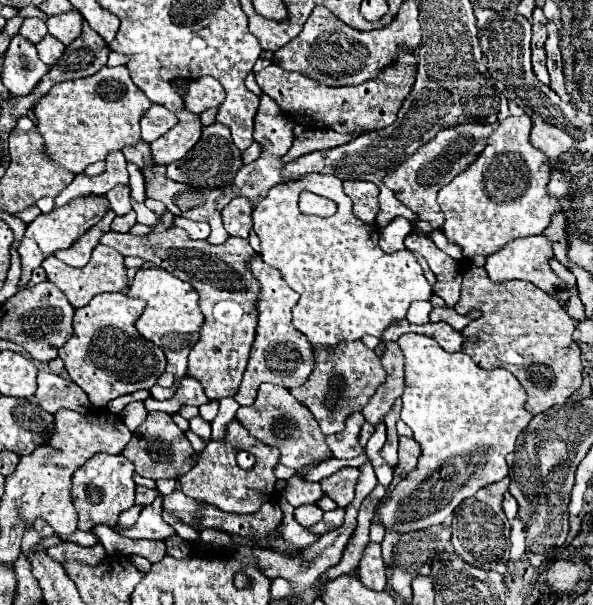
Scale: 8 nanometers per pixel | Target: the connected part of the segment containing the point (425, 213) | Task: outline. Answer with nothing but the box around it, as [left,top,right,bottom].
[383,123,493,231]

